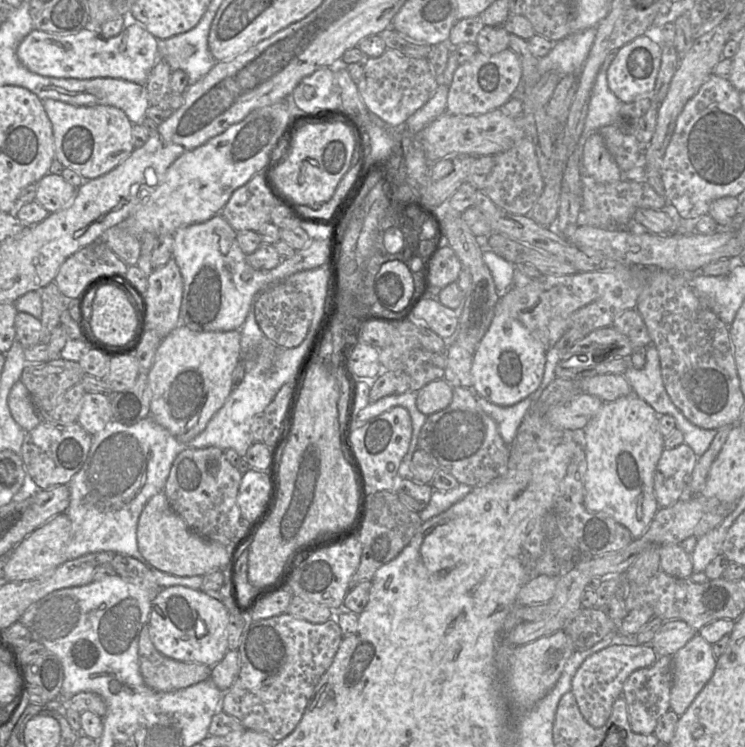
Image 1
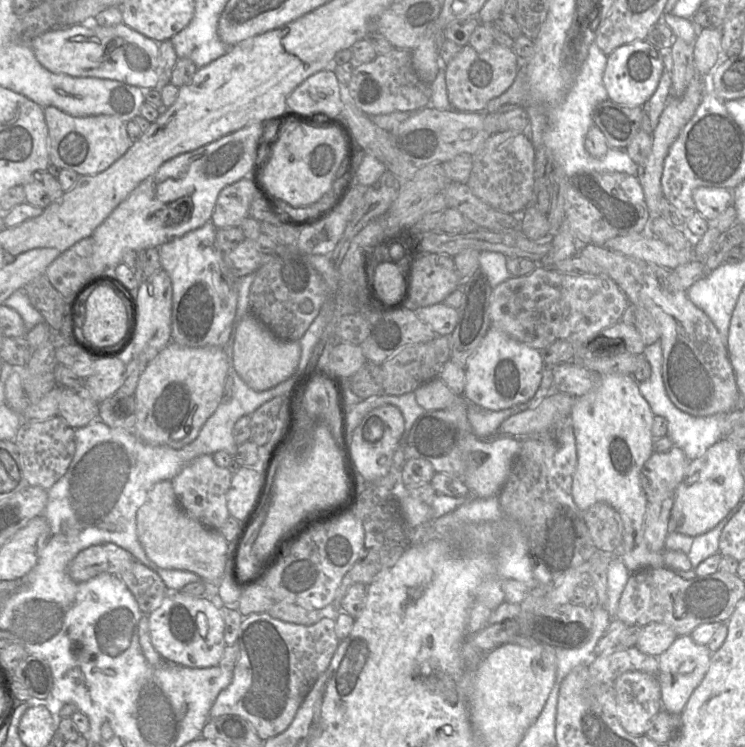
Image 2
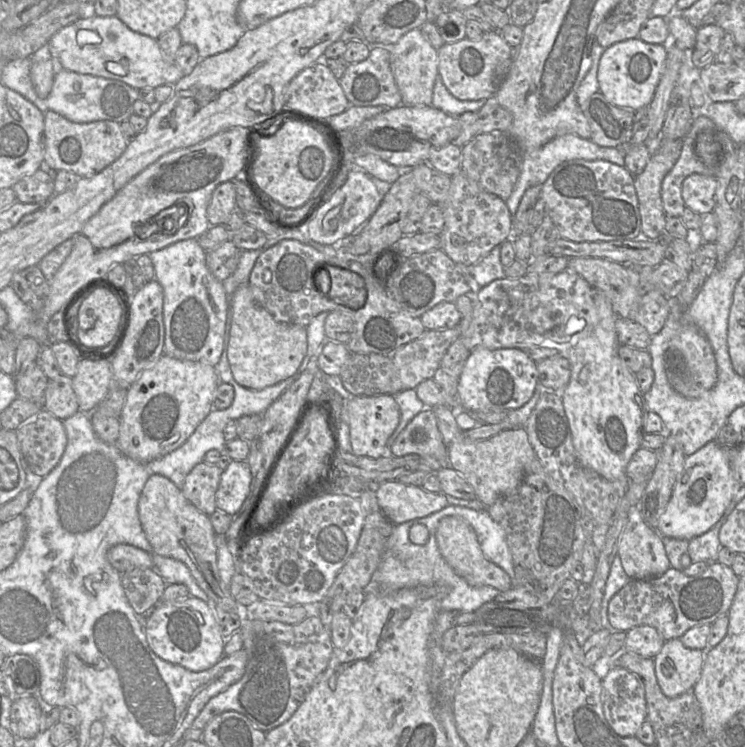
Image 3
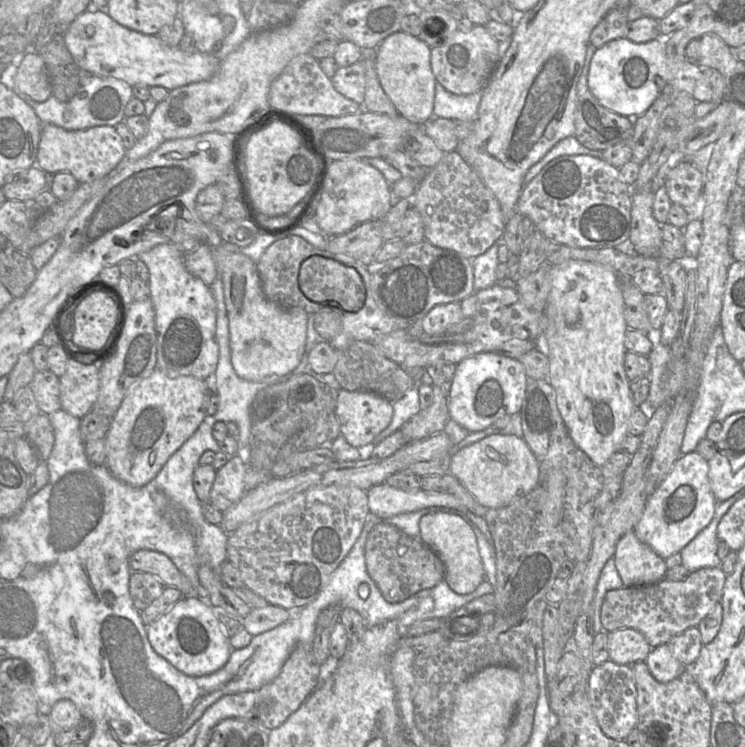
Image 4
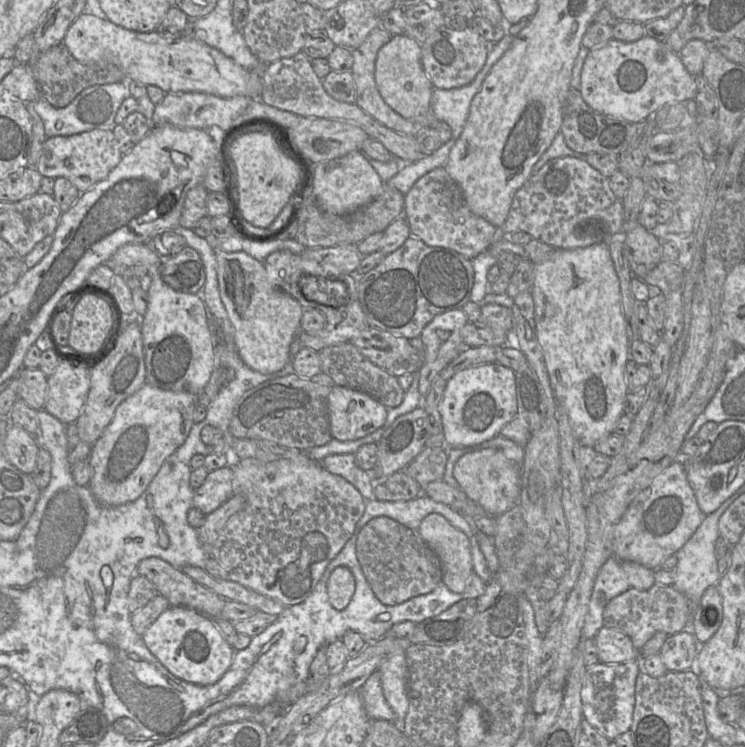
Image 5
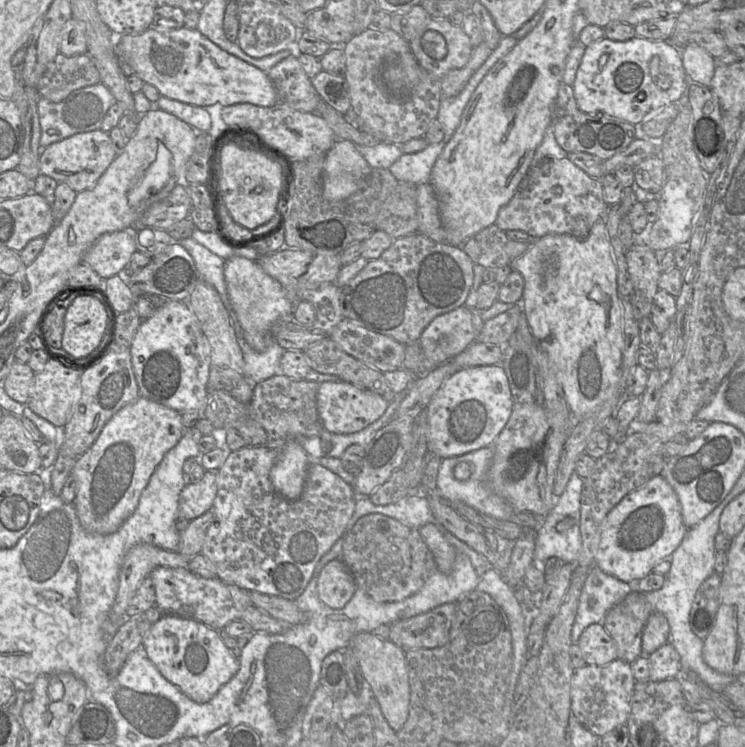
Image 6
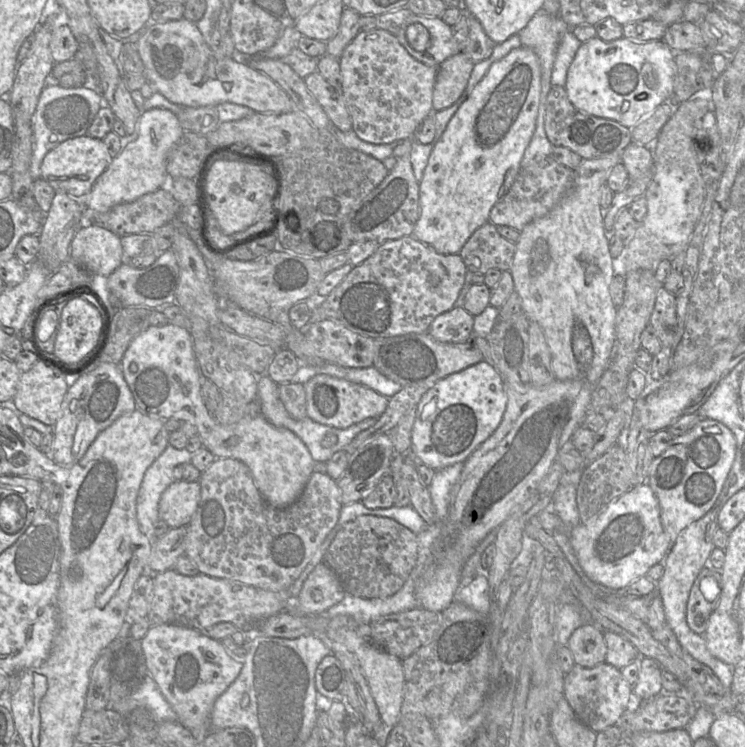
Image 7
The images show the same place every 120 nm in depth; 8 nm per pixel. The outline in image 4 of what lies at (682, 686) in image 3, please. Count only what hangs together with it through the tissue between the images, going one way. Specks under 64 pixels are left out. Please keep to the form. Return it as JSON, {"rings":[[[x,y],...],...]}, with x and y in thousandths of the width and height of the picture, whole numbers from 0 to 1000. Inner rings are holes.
{"rings":[[[897,862],[875,867],[866,886],[875,905],[886,914],[902,912],[922,896],[903,878]]]}

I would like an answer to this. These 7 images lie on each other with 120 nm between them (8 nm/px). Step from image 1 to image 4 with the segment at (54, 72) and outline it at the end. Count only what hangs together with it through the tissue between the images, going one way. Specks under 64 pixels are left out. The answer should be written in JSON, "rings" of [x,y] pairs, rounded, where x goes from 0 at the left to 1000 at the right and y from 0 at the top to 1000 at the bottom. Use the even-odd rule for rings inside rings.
{"rings":[[[142,13],[114,15],[85,43],[87,60],[110,92],[137,103],[153,103],[176,115],[216,115],[224,120],[281,107],[293,95],[295,80],[263,68],[250,71],[221,59],[212,47],[196,47],[169,37],[152,27]]]}

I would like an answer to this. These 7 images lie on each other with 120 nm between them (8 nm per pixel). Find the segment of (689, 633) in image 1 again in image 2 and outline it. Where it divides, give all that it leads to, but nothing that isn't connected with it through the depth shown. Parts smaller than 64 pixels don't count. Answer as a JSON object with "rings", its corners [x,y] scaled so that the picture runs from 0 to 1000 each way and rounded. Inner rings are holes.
{"rings":[[[872,834],[860,839],[852,866],[862,874],[885,878],[906,858],[910,850],[897,837]]]}

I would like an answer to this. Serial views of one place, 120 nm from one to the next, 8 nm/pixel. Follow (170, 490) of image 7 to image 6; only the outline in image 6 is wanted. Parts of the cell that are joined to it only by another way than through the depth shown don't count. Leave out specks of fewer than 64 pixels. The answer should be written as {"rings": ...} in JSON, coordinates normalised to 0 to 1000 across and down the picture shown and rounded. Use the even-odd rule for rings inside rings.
{"rings":[[[277,631],[272,640],[260,648],[250,648],[240,664],[239,687],[240,693],[258,697],[285,680],[291,661],[290,648],[291,631]]]}

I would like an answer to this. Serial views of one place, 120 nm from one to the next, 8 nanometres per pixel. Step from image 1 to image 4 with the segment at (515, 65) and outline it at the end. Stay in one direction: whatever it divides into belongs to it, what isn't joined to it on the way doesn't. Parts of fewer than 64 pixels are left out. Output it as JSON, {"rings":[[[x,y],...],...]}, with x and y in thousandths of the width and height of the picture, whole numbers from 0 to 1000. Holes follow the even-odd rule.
{"rings":[[[636,33],[630,43],[611,41],[592,62],[579,66],[579,91],[587,110],[612,127],[648,122],[671,78],[670,56],[650,35]]]}

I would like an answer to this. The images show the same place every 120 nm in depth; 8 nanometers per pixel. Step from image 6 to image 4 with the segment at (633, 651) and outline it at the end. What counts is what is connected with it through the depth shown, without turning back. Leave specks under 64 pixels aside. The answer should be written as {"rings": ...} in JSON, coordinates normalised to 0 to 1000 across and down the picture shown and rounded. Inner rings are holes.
{"rings":[[[968,759],[942,760],[926,767],[922,774],[913,778],[890,774],[878,782],[838,784],[832,788],[819,790],[813,794],[807,813],[808,837],[816,846],[836,841],[852,842],[864,850],[875,867],[895,862],[905,851],[914,849],[926,839],[936,838],[962,807],[968,807],[974,772],[976,770]]]}

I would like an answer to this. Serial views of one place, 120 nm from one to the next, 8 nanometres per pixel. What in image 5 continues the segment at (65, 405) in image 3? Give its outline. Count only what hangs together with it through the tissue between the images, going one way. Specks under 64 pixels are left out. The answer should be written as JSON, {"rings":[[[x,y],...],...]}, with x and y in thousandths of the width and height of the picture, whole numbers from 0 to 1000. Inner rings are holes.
{"rings":[[[30,493],[26,498],[26,533],[48,550],[59,548],[64,505],[52,494]]]}

